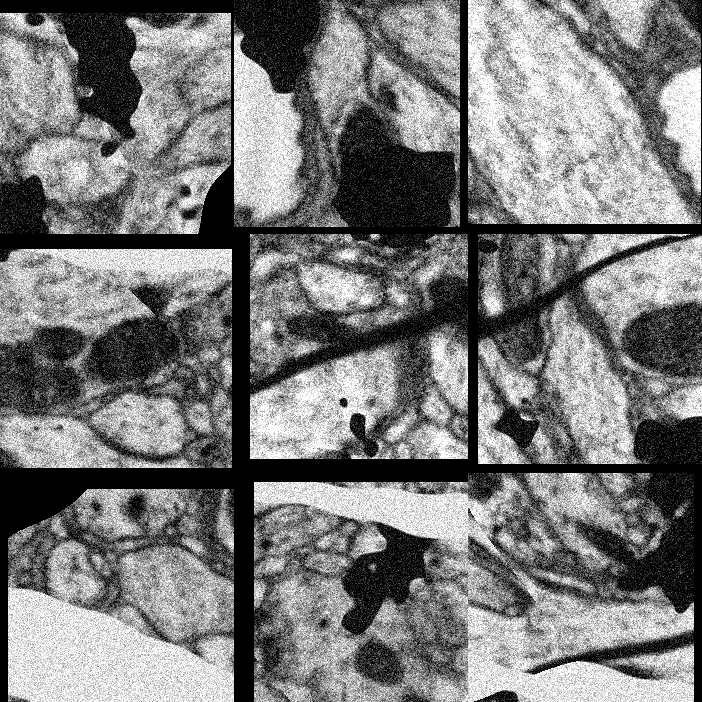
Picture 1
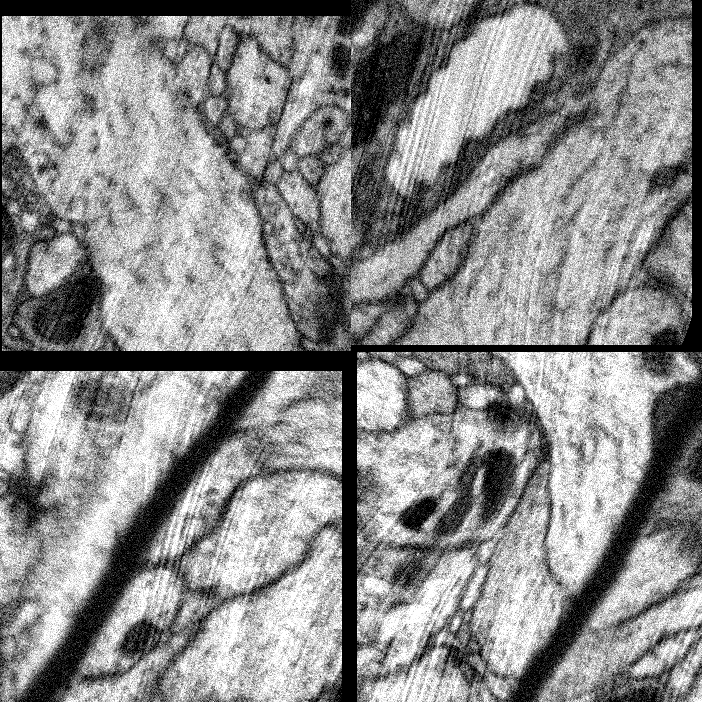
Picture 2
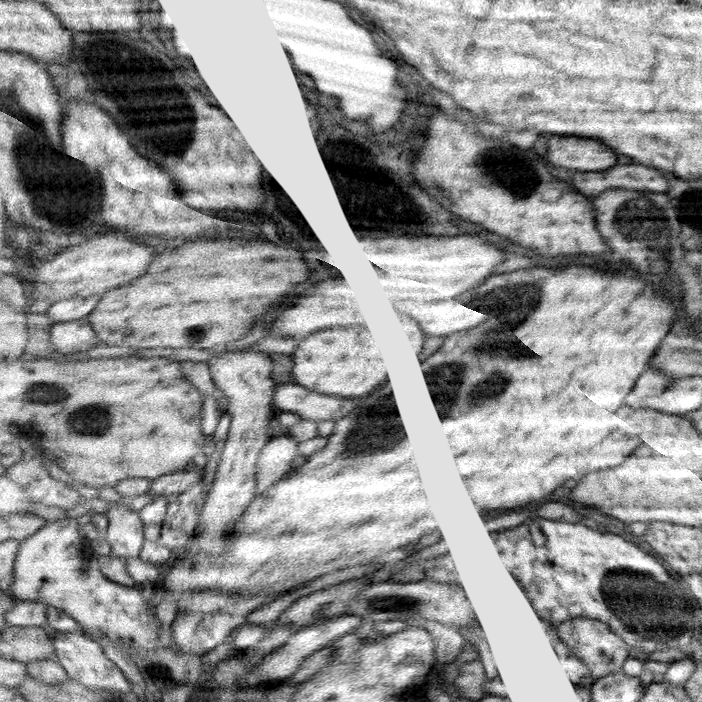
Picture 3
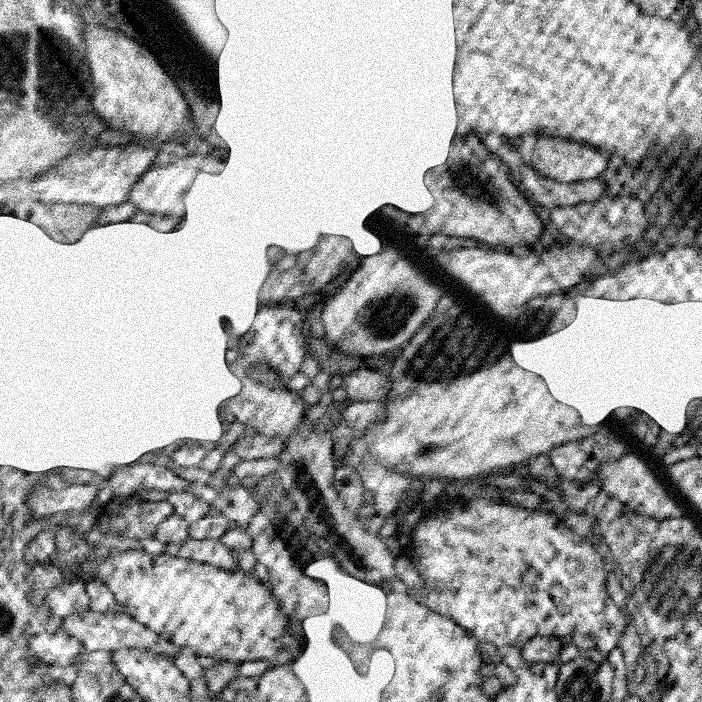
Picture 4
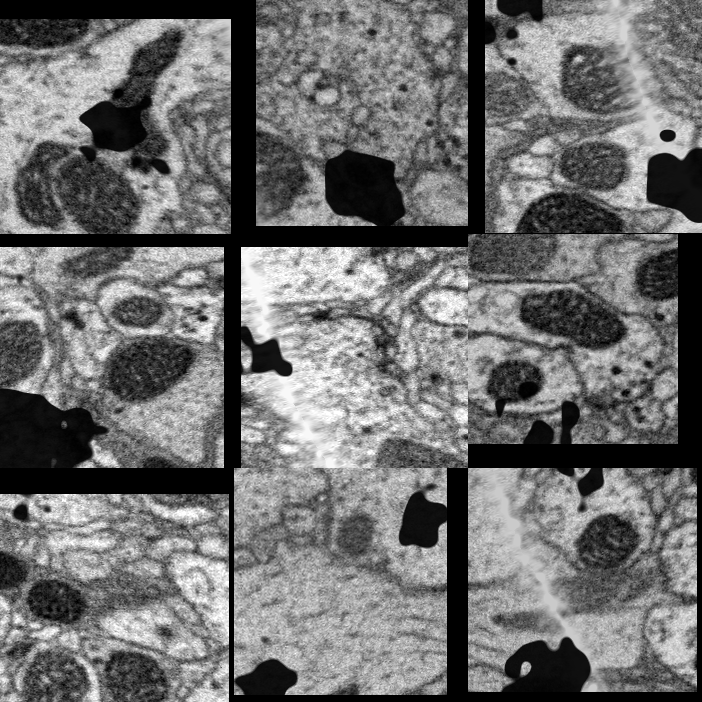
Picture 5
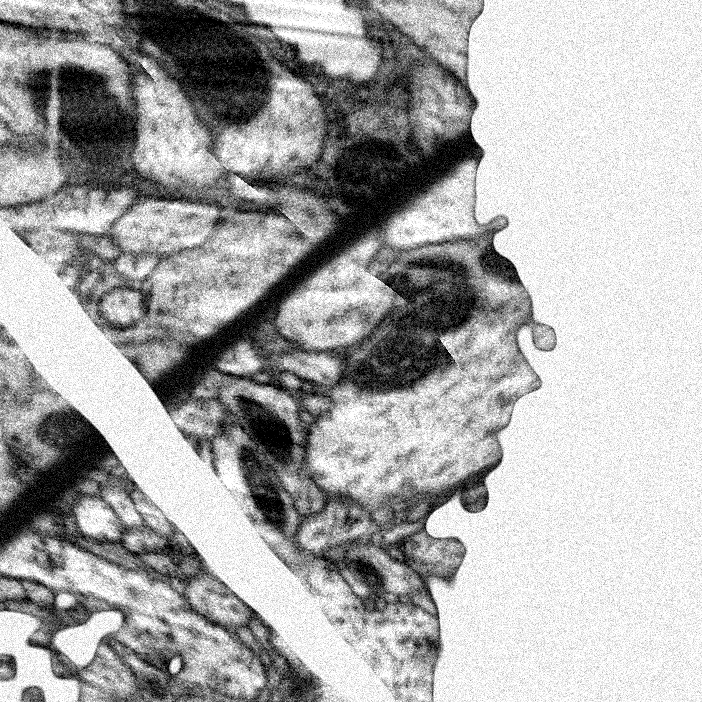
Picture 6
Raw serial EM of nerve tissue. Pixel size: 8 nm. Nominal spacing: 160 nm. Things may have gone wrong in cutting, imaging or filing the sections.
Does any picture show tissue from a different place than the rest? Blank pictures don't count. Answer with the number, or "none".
5

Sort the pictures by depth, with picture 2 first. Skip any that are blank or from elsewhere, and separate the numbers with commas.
2, 1, 3, 6, 4

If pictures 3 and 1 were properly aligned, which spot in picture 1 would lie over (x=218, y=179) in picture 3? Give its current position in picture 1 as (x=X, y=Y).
(x=356, y=74)

